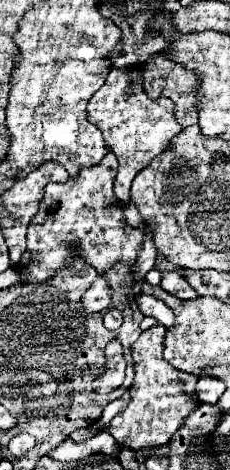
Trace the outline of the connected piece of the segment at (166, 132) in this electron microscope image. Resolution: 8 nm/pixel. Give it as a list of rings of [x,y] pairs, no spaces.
[[[111,68],[107,82],[93,94],[87,104],[87,120],[95,124],[111,152],[119,160],[119,172],[115,178],[115,196],[121,202],[129,200],[129,188],[133,178],[149,166],[149,162],[161,154],[173,136],[181,132],[173,114],[174,103],[171,100],[151,100],[143,90],[143,74],[139,68]]]

